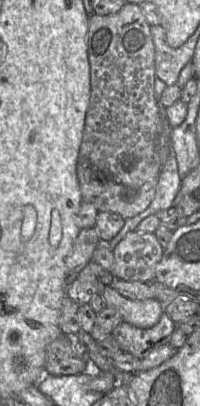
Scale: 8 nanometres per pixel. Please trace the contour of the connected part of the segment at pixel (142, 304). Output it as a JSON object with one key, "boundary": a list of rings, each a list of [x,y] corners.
{"boundary":[[[101,285],[100,295],[107,307],[120,313],[123,321],[138,328],[147,329],[155,326],[165,313],[164,306],[156,299],[130,300],[110,285]]]}

